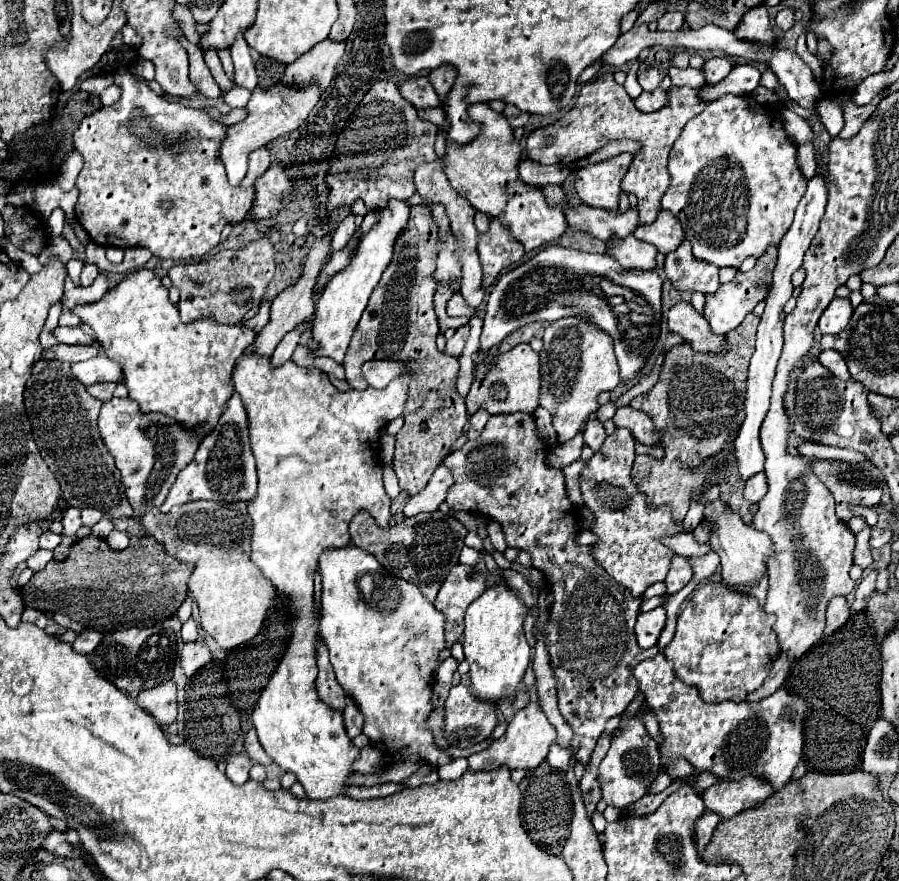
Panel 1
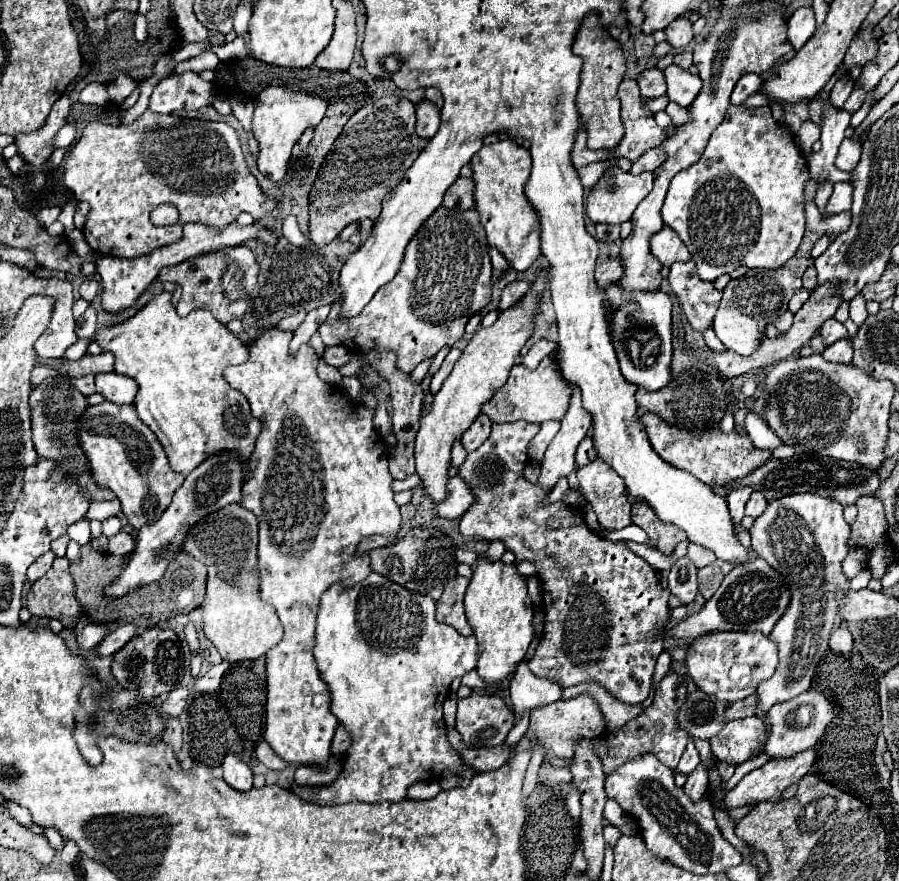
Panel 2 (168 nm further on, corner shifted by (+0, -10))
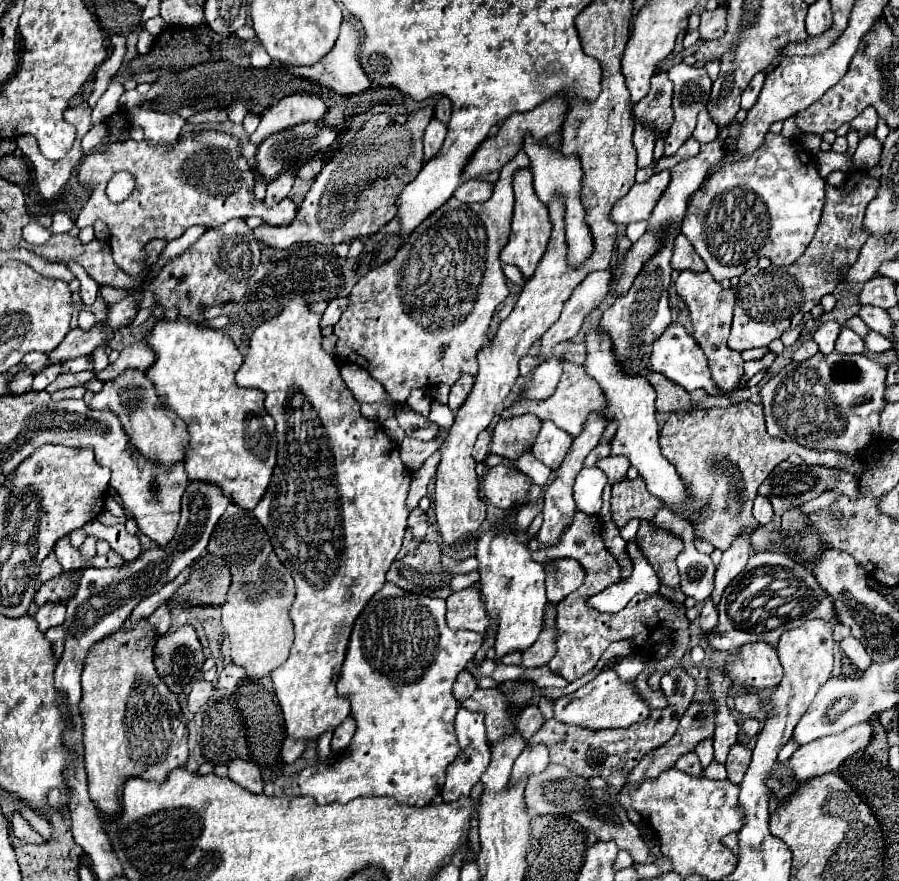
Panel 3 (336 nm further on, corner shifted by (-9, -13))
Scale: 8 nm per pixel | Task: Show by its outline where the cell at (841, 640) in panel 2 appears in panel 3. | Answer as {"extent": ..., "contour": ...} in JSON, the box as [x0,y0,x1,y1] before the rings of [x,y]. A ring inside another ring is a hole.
{"extent":[841,636,871,670],"contour":[[[847,636],[847,638],[843,638],[843,640],[841,640],[841,650],[845,652],[845,656],[851,658],[851,662],[853,662],[857,668],[861,668],[861,670],[869,668],[871,658],[869,658],[869,654],[865,652],[863,644],[861,644],[855,636]]]}

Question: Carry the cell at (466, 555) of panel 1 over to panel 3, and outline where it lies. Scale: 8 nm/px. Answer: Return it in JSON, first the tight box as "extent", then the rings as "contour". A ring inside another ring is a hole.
{"extent":[451,570,479,590],"contour":[[[473,570],[469,574],[457,574],[451,580],[451,590],[461,590],[461,588],[467,588],[467,586],[473,586],[477,580],[479,580],[477,570]]]}

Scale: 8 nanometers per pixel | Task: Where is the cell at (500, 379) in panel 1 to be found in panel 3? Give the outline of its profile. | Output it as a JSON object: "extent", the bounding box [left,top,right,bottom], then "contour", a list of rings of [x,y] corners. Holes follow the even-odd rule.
{"extent":[501,362,605,436],"contour":[[[563,362],[563,374],[561,374],[561,380],[557,384],[555,394],[551,394],[549,398],[545,398],[541,402],[513,402],[513,406],[509,406],[501,412],[501,418],[515,418],[515,416],[531,412],[531,414],[539,416],[539,420],[543,420],[543,422],[551,420],[559,428],[563,428],[567,434],[577,436],[581,432],[581,426],[583,426],[587,414],[591,410],[597,410],[599,414],[603,414],[603,406],[605,406],[603,392],[597,386],[597,382],[585,374],[585,368],[571,364],[571,362]]]}

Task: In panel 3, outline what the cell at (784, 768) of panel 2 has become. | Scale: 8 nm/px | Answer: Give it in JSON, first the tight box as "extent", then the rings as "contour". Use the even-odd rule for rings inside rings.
{"extent":[787,722,873,782],"contour":[[[861,722],[839,734],[803,744],[789,758],[787,776],[801,782],[813,776],[821,776],[825,772],[833,772],[843,760],[863,750],[871,734],[873,734],[873,728],[867,722]]]}

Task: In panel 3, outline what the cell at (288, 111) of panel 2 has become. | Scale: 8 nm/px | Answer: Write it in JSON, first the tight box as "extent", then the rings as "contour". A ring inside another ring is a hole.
{"extent":[265,174,297,206],"contour":[[[279,174],[273,182],[269,182],[269,186],[267,186],[267,196],[265,196],[265,204],[267,204],[267,206],[273,206],[273,204],[277,204],[279,200],[283,200],[283,198],[289,194],[295,176],[297,176],[297,174]]]}

